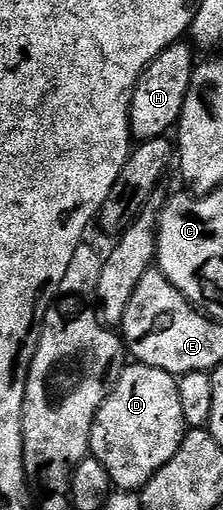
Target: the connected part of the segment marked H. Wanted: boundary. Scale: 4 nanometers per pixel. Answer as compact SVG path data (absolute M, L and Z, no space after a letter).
M169 45L164 51L160 51L160 55L156 55L156 59L152 59L152 63L140 75L130 104L130 136L135 142L167 136L177 126L196 68L195 50L187 45Z

